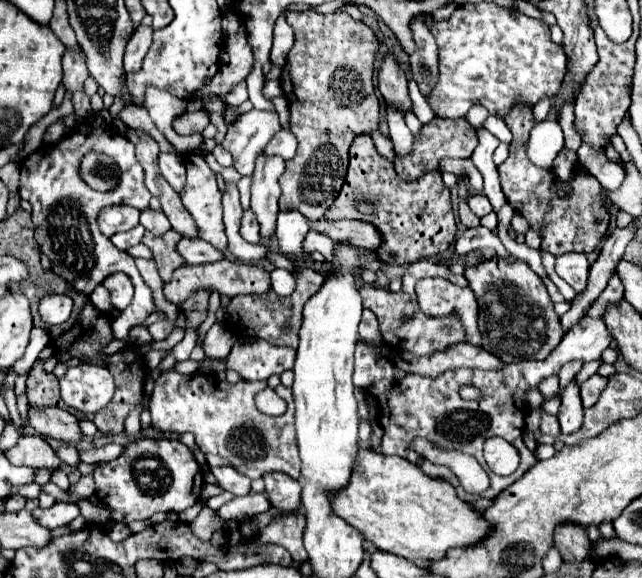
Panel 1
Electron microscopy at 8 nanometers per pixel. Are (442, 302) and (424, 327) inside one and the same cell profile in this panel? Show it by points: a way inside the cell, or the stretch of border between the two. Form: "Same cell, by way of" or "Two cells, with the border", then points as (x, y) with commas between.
Two cells, with the border (461, 324), (457, 317), (433, 318), (423, 314), (416, 292)

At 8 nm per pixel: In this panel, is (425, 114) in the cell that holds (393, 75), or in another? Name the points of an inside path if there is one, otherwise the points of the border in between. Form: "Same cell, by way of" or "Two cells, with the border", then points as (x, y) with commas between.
Two cells, with the border (409, 76), (408, 91), (409, 96), (413, 101), (413, 111)

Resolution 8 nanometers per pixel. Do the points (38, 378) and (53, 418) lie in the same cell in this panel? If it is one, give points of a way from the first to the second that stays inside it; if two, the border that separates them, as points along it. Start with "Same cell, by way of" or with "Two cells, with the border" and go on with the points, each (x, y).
Two cells, with the border (31, 408), (33, 410), (44, 411), (46, 411), (47, 408), (54, 407), (64, 409)

